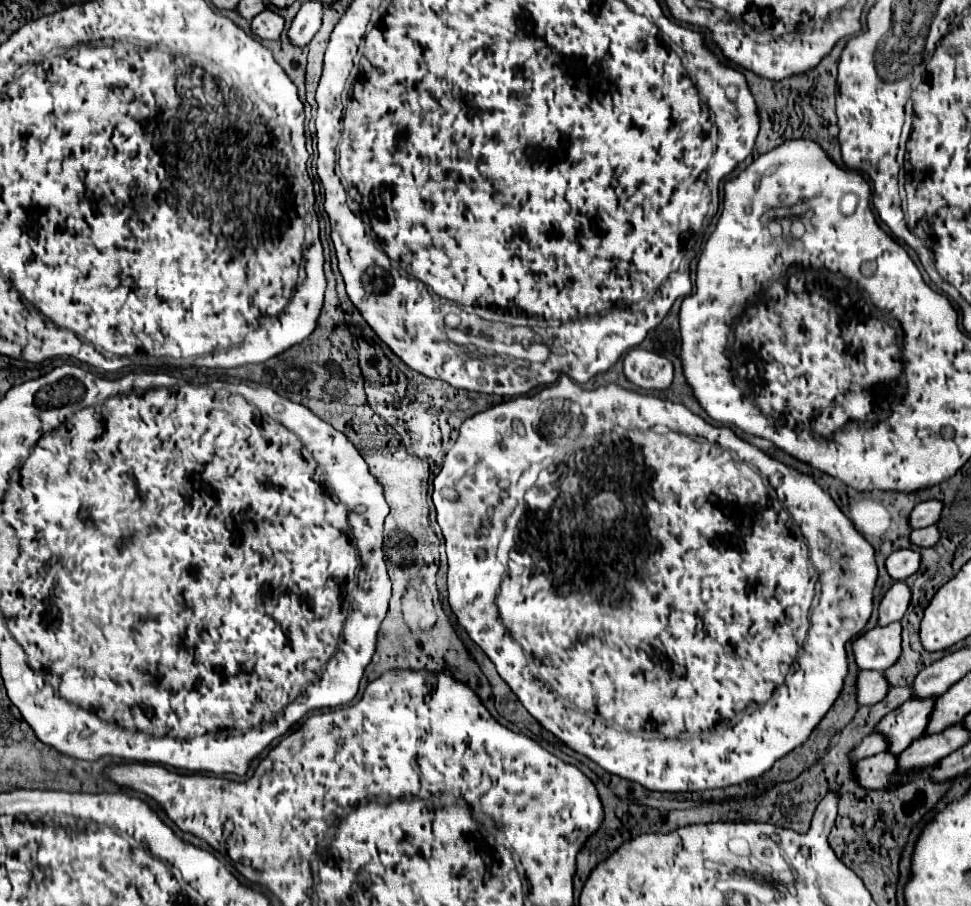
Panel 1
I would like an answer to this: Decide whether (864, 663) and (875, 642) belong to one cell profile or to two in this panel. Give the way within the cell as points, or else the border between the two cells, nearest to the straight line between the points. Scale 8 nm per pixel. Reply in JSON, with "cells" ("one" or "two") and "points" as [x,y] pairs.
{"cells":"one","points":[[864,652]]}

